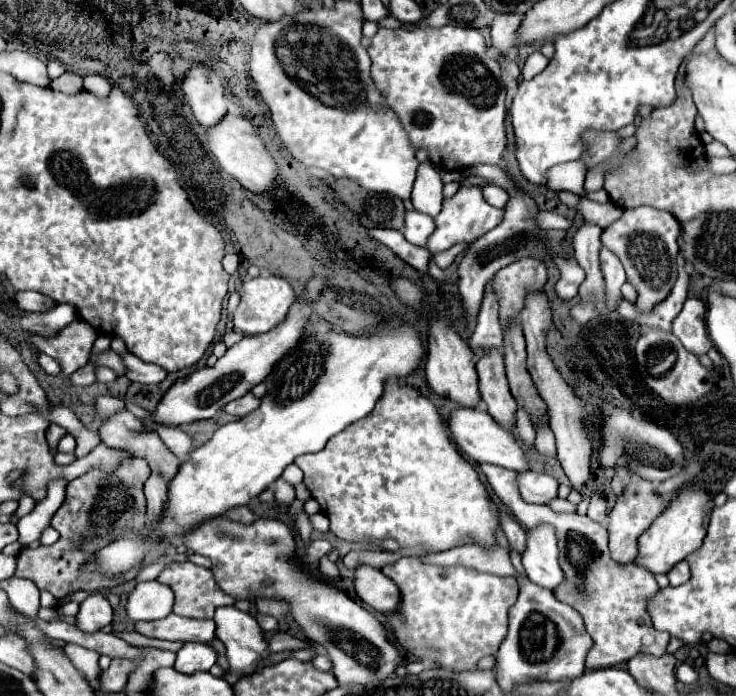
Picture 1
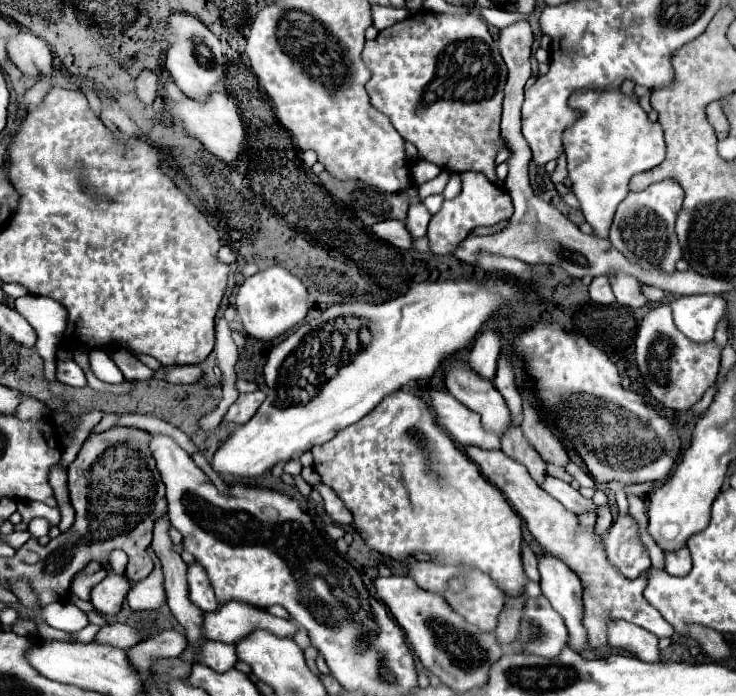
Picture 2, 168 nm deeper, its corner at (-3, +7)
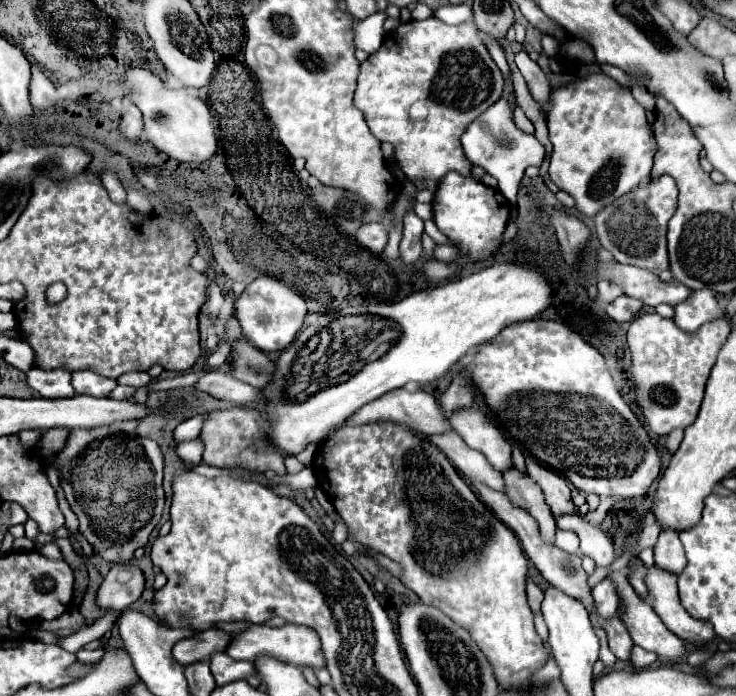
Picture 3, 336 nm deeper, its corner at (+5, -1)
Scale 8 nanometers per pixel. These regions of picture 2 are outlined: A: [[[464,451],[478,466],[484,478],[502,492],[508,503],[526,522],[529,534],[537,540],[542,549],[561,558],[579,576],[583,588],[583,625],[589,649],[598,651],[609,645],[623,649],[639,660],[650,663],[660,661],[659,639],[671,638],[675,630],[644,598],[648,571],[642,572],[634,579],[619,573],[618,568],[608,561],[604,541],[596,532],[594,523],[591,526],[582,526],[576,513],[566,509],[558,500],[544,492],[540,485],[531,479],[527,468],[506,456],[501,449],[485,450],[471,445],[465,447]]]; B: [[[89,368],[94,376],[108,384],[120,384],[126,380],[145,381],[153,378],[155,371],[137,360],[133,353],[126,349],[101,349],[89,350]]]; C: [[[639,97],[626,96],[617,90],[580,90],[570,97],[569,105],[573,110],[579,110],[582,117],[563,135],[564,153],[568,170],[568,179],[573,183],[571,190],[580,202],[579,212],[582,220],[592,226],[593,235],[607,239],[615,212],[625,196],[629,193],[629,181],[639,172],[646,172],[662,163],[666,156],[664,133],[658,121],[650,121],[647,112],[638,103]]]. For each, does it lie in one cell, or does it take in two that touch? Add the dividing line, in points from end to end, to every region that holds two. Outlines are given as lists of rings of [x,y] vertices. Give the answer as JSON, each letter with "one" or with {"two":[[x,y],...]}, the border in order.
{"A":{"two":[[658,639],[648,629],[618,619],[613,620],[607,627],[606,638],[609,644]]},"B":{"two":[[108,350],[110,359],[124,378]]},"C":"one"}

